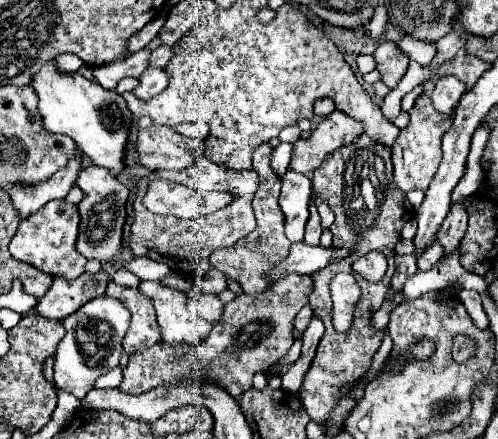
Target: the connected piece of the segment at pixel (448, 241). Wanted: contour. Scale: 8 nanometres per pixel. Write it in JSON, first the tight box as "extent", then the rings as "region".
{"extent":[437,198,469,254],"region":[[[463,198],[451,206],[451,212],[447,214],[447,218],[437,234],[437,240],[443,244],[445,254],[459,248],[459,242],[465,236],[467,222],[469,222],[469,212],[465,212],[465,198]]]}

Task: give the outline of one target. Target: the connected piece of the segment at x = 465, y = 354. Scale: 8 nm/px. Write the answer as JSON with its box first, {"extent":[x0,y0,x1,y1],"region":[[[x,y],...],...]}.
{"extent":[453,336,473,362],"region":[[[455,336],[455,344],[453,344],[453,358],[463,362],[465,358],[469,358],[473,354],[473,342],[465,340],[465,336]]]}

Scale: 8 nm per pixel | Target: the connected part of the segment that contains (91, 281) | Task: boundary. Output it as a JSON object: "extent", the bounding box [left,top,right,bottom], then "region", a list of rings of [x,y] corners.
{"extent":[35,270,109,320],"region":[[[107,270],[97,274],[83,272],[79,278],[53,278],[51,288],[39,298],[35,310],[51,320],[65,320],[69,314],[77,312],[83,304],[105,294],[109,284]]]}

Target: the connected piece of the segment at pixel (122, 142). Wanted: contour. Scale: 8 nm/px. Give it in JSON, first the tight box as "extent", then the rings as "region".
{"extent":[33,60,133,176],"region":[[[53,60],[35,74],[33,88],[39,94],[39,112],[43,116],[43,126],[49,132],[73,138],[77,148],[95,166],[107,168],[111,176],[119,176],[125,170],[127,138],[133,114],[115,90],[105,90],[97,82],[85,80],[81,74],[63,74],[55,68]]]}

